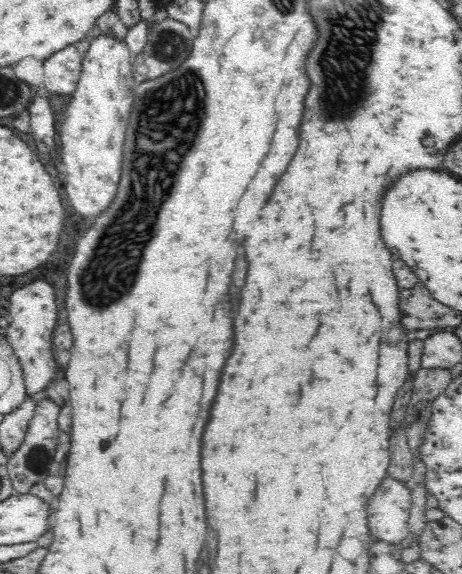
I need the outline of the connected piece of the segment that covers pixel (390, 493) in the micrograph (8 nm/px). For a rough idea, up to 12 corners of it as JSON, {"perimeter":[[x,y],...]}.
{"perimeter":[[387,476],[371,498],[375,540],[399,545],[411,538],[411,492]]}

